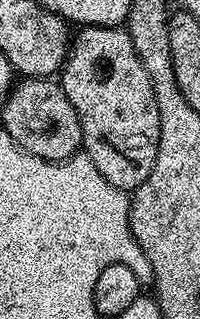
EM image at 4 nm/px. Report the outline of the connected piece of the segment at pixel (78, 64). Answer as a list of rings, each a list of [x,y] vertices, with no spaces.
[[[85,25],[77,28],[58,80],[66,99],[70,99],[70,107],[78,111],[78,123],[82,123],[83,152],[92,160],[94,167],[102,171],[104,178],[114,183],[114,187],[125,191],[136,190],[146,175],[150,175],[154,159],[158,159],[160,124],[150,75],[146,75],[146,67],[142,67],[142,59],[138,59],[130,43],[127,28],[114,25]]]

